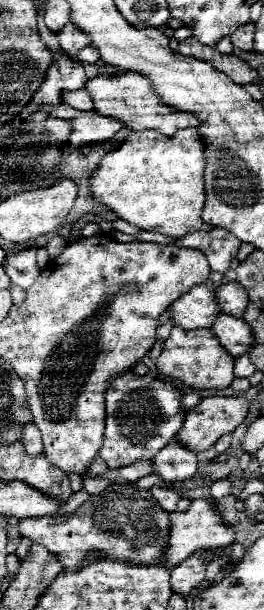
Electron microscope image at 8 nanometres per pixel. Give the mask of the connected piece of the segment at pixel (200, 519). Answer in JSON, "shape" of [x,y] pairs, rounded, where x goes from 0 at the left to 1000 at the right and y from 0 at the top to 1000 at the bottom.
{"shape":[[[727,820],[720,833],[705,839],[659,839],[644,843],[644,892],[629,898],[629,918],[621,931],[659,931],[674,921],[705,918],[712,911],[742,908],[750,902],[795,902],[795,898],[848,898],[886,889],[886,869],[856,859],[856,852],[833,846],[826,833],[795,820]]]}

